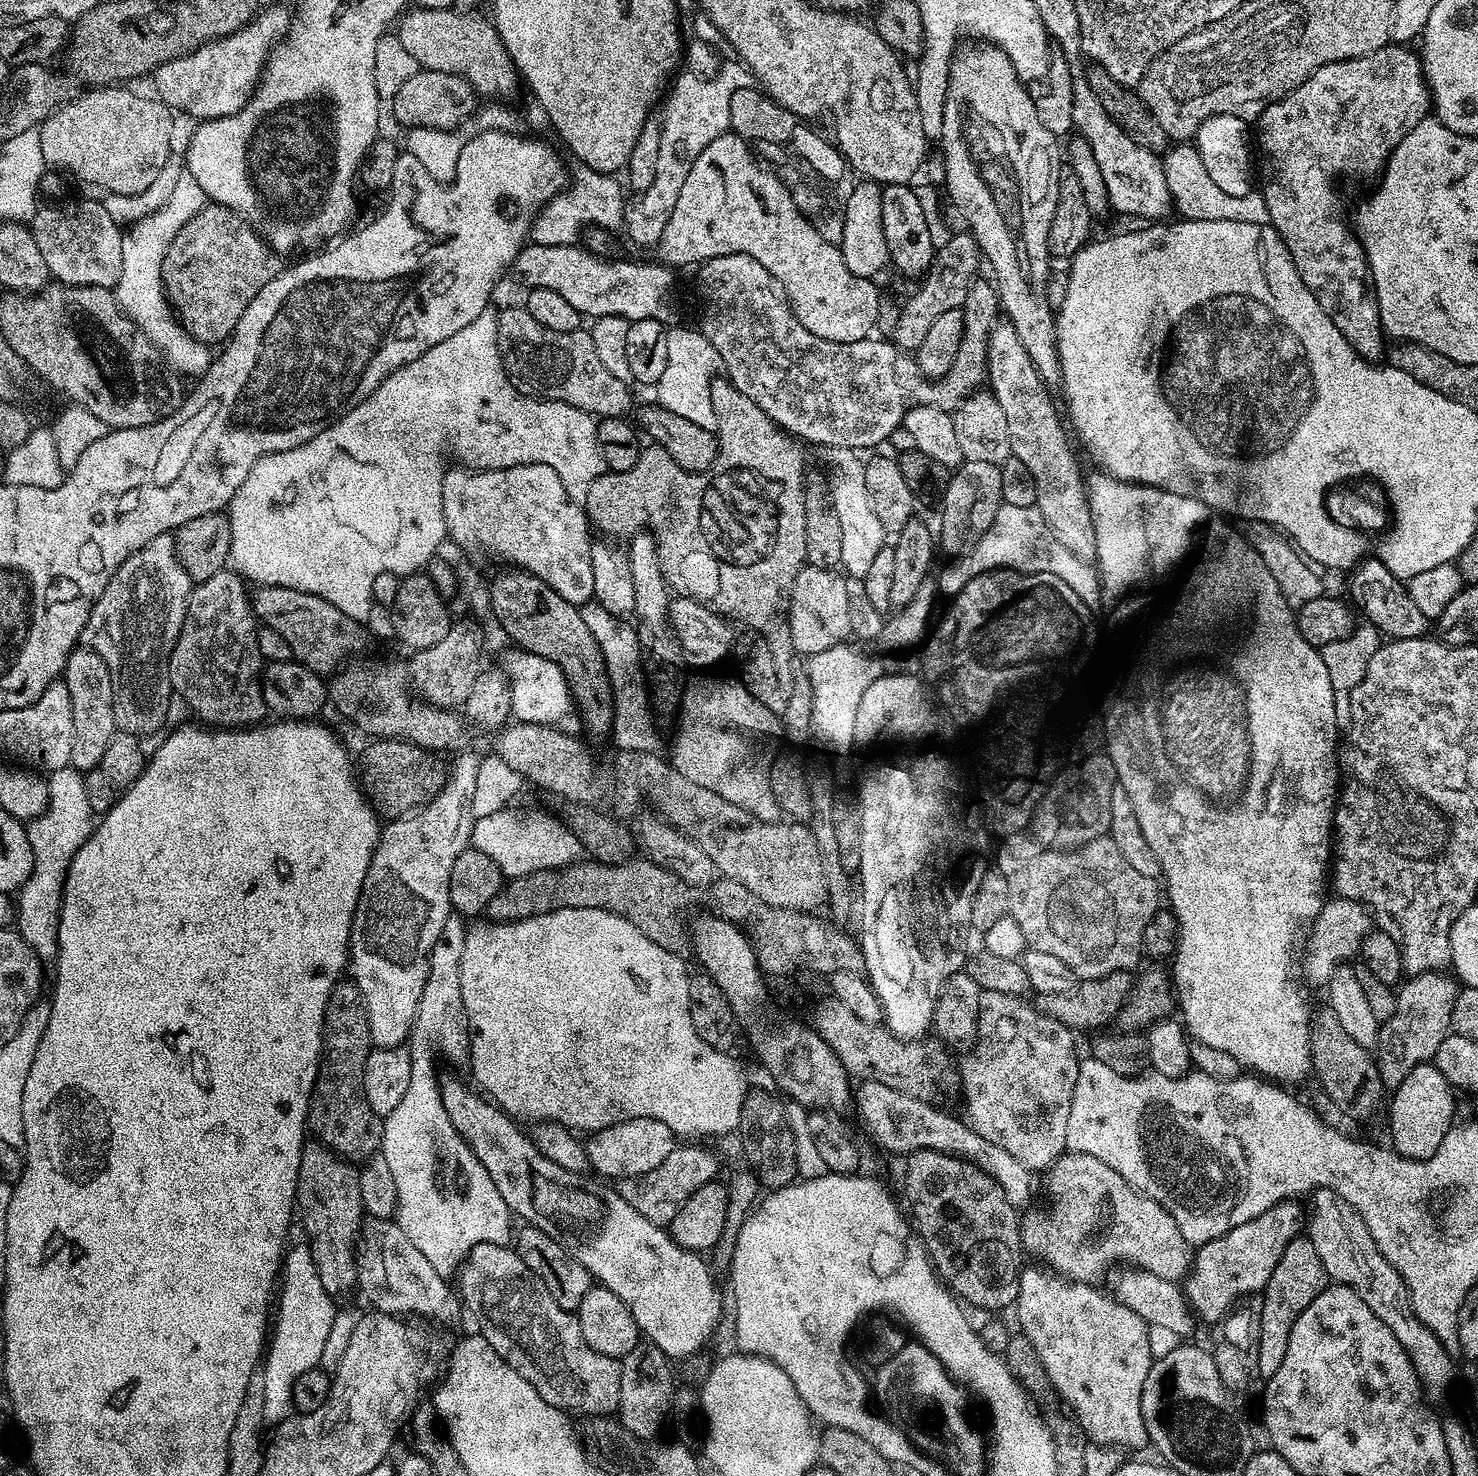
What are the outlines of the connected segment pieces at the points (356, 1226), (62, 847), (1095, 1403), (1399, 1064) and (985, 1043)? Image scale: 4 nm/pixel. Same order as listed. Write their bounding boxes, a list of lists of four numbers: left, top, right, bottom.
[[294,1143,366,1298],[26,766,94,876],[1014,1266,1154,1449],[1374,970,1457,1090],[959,991,1080,1170]]

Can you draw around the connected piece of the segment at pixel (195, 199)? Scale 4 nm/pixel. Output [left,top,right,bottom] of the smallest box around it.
[118,174,214,378]

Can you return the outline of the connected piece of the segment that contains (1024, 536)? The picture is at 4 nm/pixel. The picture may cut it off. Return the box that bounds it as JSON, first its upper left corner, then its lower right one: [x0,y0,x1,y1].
[940,503,1102,610]

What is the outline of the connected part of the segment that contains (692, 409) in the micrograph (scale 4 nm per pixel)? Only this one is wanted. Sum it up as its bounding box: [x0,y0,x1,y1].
[655,330,718,428]

